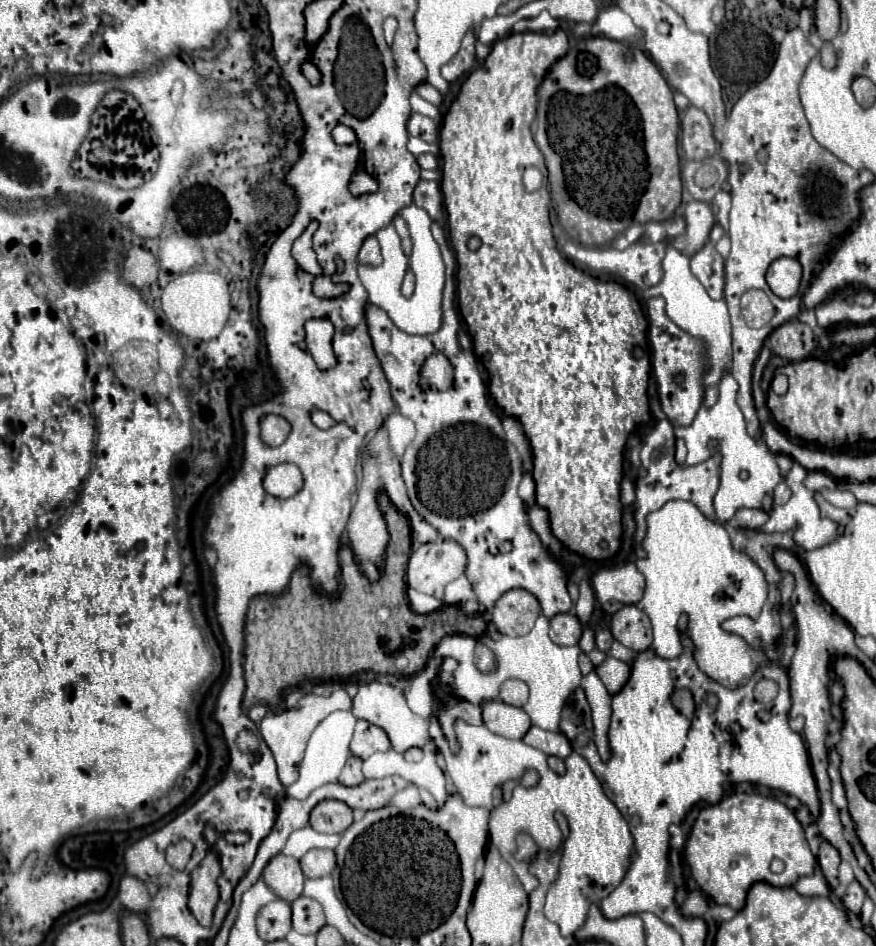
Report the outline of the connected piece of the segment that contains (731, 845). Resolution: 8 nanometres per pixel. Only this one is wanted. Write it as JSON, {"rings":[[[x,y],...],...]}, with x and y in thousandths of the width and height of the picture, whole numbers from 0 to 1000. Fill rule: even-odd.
{"rings":[[[839,838],[834,842],[825,842],[818,851],[809,851],[800,855],[789,876],[782,906],[798,940],[805,946],[809,946],[816,955],[830,957],[839,963],[844,963],[850,957],[850,946],[860,933],[871,931],[885,938],[903,938],[912,927],[928,925],[930,921],[930,904],[926,902],[919,889],[917,874],[912,872],[905,857],[885,845],[876,845],[871,840],[853,840],[853,838]],[[882,908],[889,908],[896,912],[896,919],[892,923],[880,923]]]}

